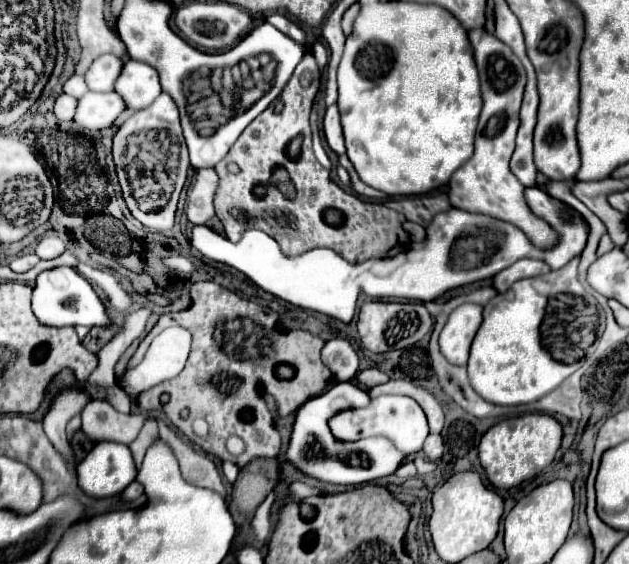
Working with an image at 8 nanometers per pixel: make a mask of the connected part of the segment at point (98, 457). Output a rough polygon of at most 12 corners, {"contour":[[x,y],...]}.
{"contour":[[97,443],[77,465],[79,489],[121,493],[137,469],[129,447]]}

